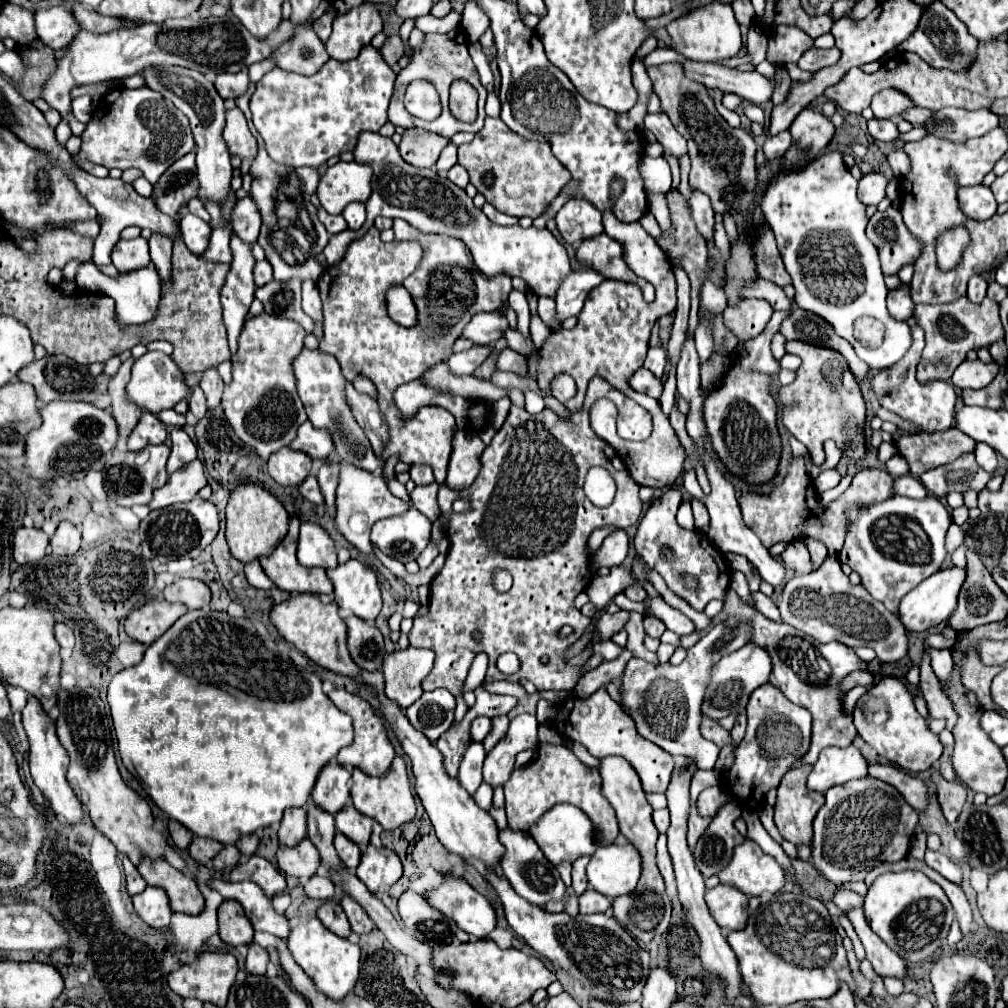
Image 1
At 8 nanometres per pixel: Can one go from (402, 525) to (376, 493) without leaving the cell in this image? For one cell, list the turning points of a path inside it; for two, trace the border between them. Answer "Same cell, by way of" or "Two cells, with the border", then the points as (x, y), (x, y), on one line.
Two cells, with the border (372, 545), (370, 533), (373, 524), (391, 516), (403, 515), (411, 506)

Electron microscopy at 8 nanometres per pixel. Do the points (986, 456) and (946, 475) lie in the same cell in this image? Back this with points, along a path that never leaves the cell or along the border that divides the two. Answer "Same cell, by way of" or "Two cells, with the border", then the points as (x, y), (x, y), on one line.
Two cells, with the border (974, 453), (977, 462), (981, 465), (981, 468), (983, 468), (983, 470), (986, 470), (987, 472), (994, 473)

